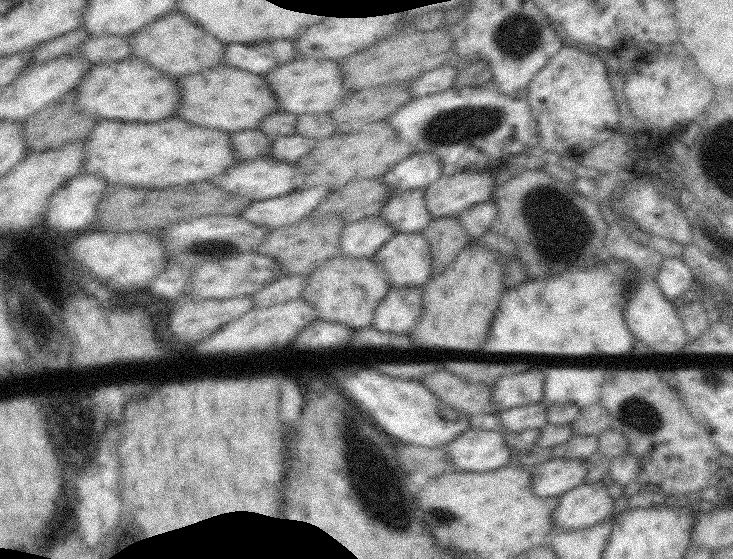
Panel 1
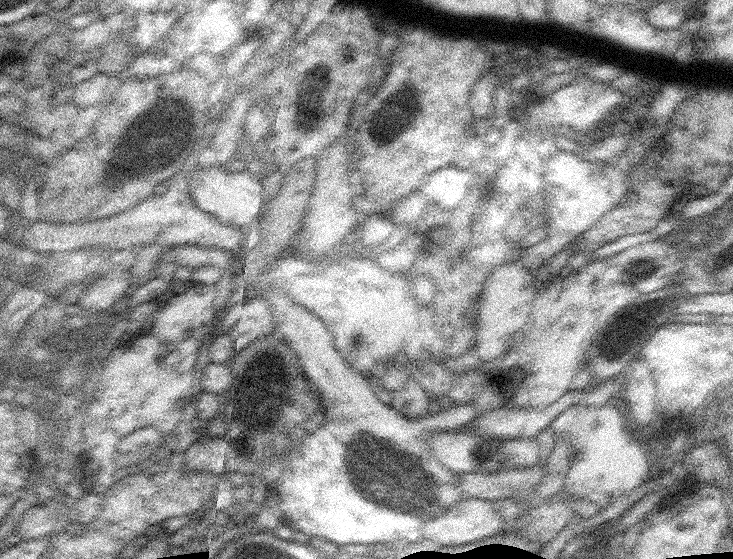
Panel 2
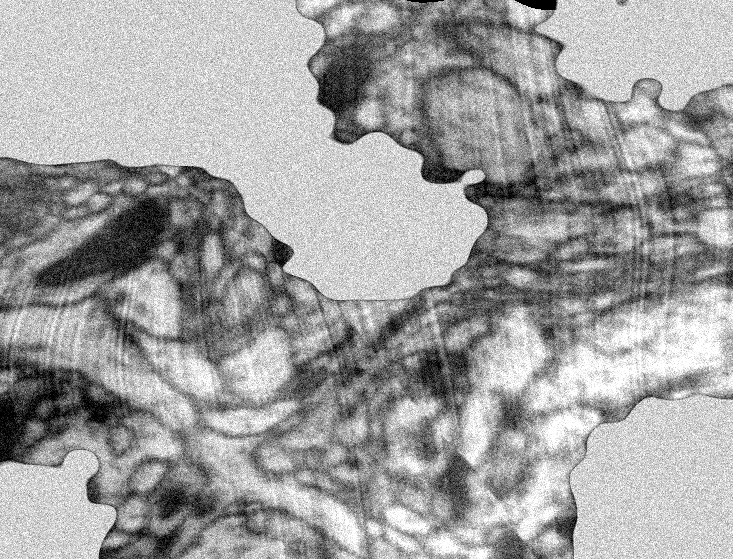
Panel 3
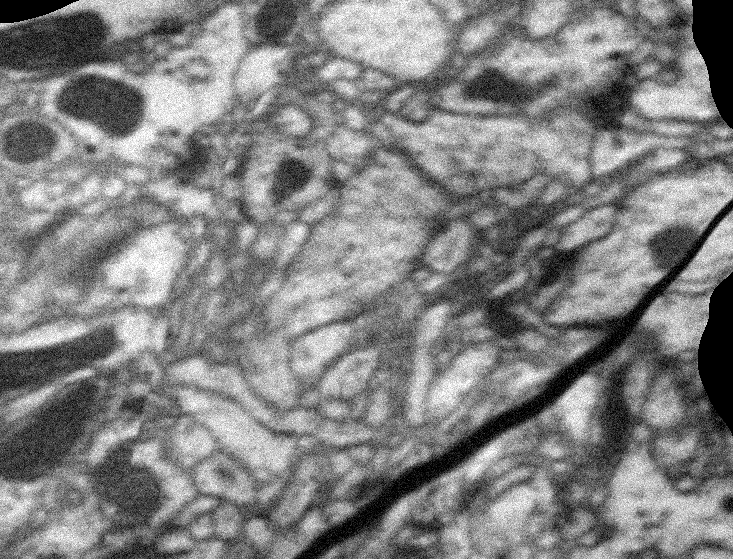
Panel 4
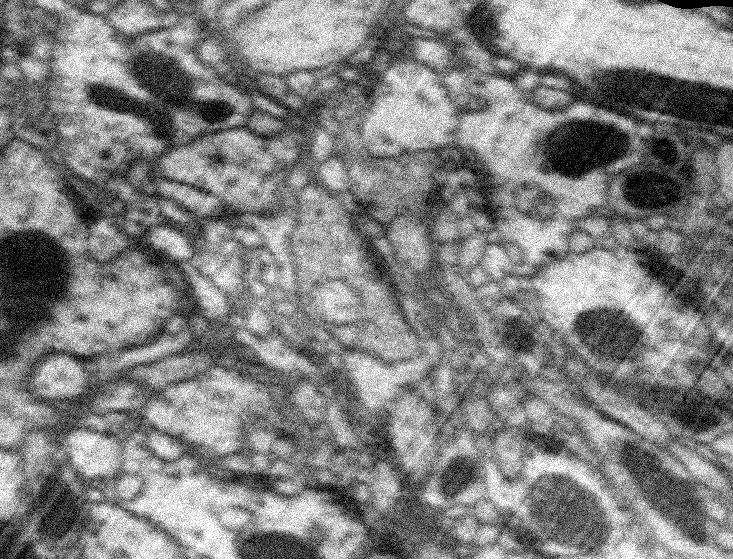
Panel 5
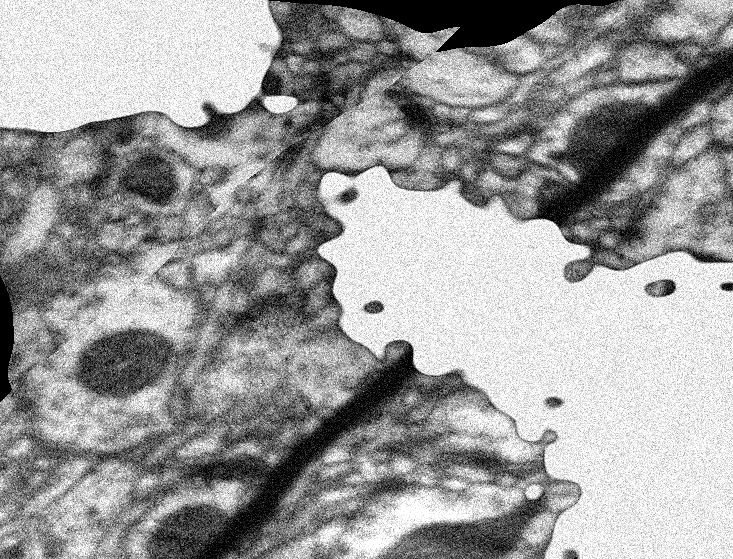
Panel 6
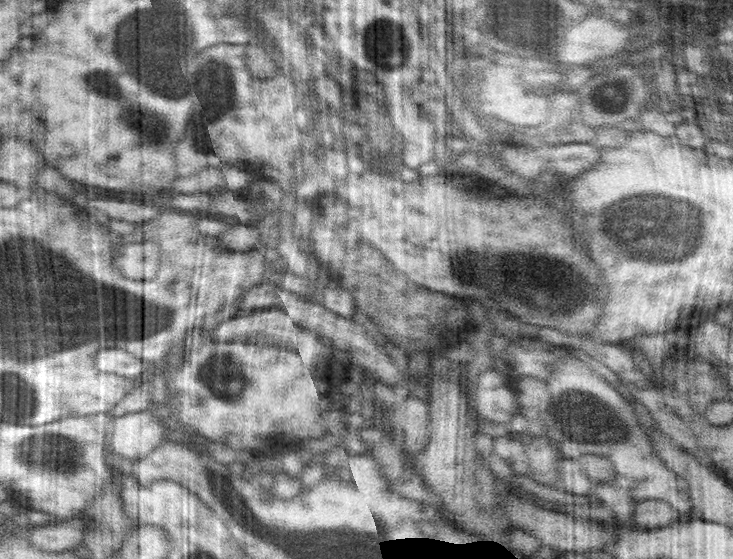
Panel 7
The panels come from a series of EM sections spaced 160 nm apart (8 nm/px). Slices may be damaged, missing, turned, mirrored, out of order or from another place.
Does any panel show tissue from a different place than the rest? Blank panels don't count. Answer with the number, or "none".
1

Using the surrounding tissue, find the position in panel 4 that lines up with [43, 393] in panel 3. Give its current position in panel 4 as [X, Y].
[107, 386]

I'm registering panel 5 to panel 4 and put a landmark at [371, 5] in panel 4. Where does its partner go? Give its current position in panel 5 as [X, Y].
[292, 15]

